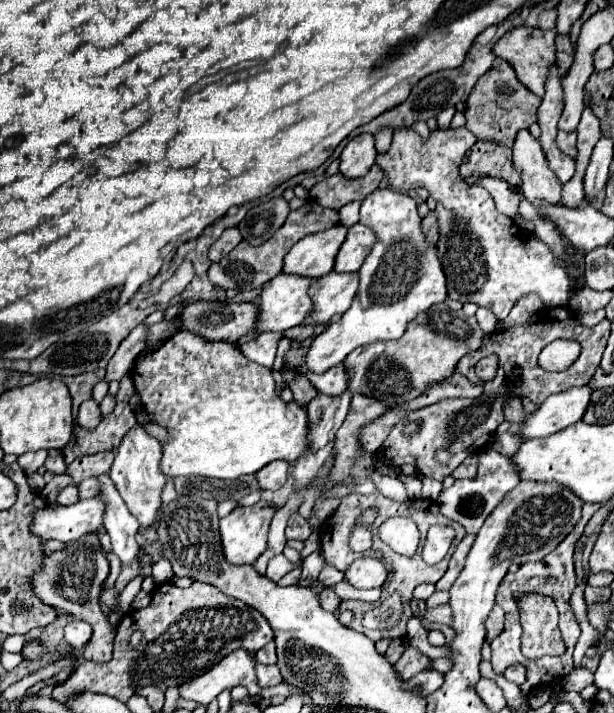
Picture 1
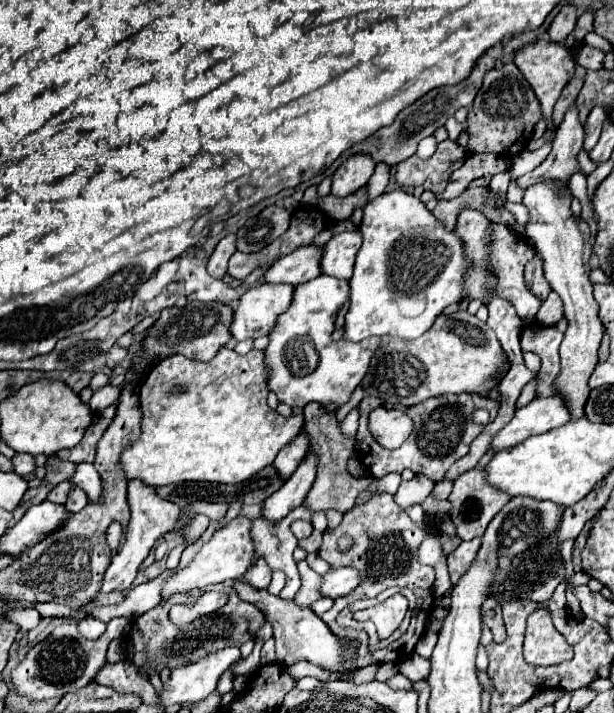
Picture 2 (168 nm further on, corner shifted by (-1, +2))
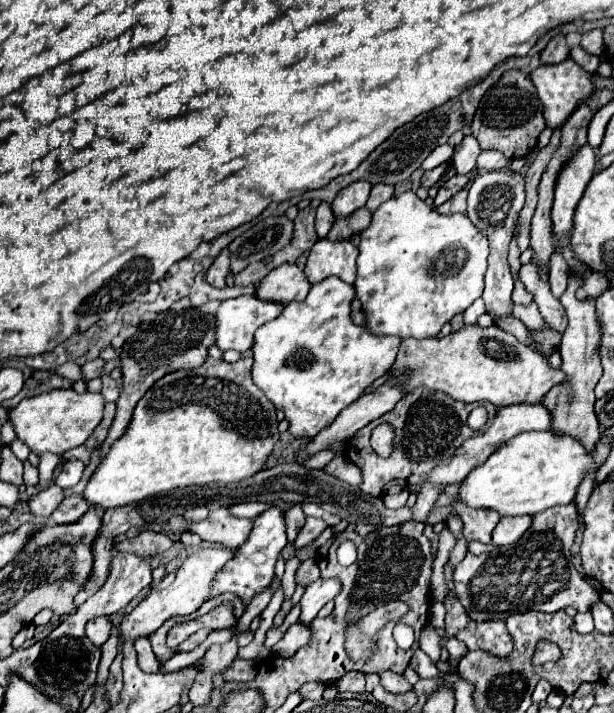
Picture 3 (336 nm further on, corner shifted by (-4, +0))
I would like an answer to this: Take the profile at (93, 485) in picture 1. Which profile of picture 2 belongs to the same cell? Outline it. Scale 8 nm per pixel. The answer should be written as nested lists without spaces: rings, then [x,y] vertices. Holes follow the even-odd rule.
[[[72,486],[68,500],[66,500],[66,510],[70,510],[70,514],[74,514],[74,512],[80,512],[86,504],[88,504],[88,498],[86,498],[84,490],[80,490],[78,486]]]

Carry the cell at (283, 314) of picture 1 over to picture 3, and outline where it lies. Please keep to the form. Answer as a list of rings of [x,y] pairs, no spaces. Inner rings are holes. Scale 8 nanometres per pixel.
[[[255,294],[237,296],[221,302],[217,320],[217,346],[225,350],[247,352],[253,346],[255,330],[277,318],[285,306],[281,302],[267,302]]]

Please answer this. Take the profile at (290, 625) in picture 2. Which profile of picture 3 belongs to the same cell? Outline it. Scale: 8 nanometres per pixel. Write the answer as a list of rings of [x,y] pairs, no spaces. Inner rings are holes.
[[[295,622],[293,626],[289,626],[283,634],[283,638],[271,648],[273,654],[281,656],[281,658],[289,658],[293,656],[299,648],[307,646],[311,642],[311,636],[313,636],[313,630],[309,624],[303,624],[303,622]]]

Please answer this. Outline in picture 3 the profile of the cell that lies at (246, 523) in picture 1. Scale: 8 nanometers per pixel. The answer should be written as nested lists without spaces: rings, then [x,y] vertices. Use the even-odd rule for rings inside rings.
[[[199,548],[193,554],[189,554],[187,560],[181,564],[177,578],[171,586],[151,592],[147,598],[143,598],[139,602],[139,606],[135,606],[129,614],[125,614],[125,618],[117,626],[119,634],[123,634],[121,640],[127,640],[127,638],[137,640],[137,636],[147,636],[147,634],[155,632],[171,616],[187,616],[187,614],[195,612],[209,598],[211,584],[213,584],[217,572],[221,572],[233,556],[235,556],[233,548]]]

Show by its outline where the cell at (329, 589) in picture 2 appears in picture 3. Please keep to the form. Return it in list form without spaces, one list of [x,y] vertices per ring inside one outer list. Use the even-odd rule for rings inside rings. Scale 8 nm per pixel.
[[[319,578],[311,586],[305,588],[301,598],[301,622],[309,624],[317,616],[317,612],[325,606],[325,602],[333,600],[341,592],[341,582],[337,578]]]

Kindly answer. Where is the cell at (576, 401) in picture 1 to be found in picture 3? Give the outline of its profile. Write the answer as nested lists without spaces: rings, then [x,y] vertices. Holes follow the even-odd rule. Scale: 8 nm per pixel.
[[[515,404],[515,406],[509,406],[509,408],[499,408],[493,424],[489,424],[483,434],[465,440],[465,444],[461,444],[461,448],[457,448],[457,452],[449,460],[443,460],[437,468],[433,468],[433,472],[429,474],[427,480],[441,482],[441,484],[461,482],[461,480],[465,480],[465,476],[473,468],[483,464],[497,448],[501,448],[501,444],[505,444],[513,436],[517,436],[521,432],[529,432],[529,430],[551,430],[551,424],[553,424],[551,412],[543,404]]]

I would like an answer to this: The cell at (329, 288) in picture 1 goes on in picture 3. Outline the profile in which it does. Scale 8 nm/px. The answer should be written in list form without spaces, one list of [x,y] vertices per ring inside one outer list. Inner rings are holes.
[[[331,276],[331,278],[325,278],[317,284],[313,284],[303,302],[297,302],[297,300],[289,302],[275,320],[271,320],[269,324],[261,326],[255,332],[255,344],[253,344],[255,364],[251,370],[253,382],[265,392],[265,396],[275,404],[275,408],[281,408],[285,412],[285,418],[291,424],[289,432],[293,436],[311,438],[319,432],[319,428],[329,426],[331,420],[335,420],[335,416],[345,406],[349,406],[353,400],[357,400],[365,392],[365,388],[373,384],[375,378],[383,376],[391,368],[391,364],[397,356],[401,338],[397,338],[397,336],[373,336],[373,334],[365,332],[363,326],[353,324],[349,318],[351,300],[353,300],[353,286]],[[333,318],[337,318],[337,320],[347,318],[347,340],[341,342],[341,344],[347,342],[347,380],[333,380],[333,378],[337,378],[337,372],[339,372],[339,338],[331,338],[331,336],[335,336],[333,334],[335,332]]]

